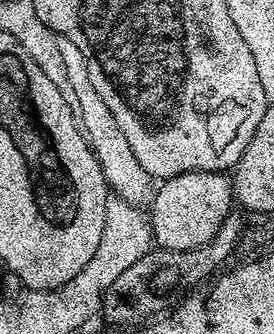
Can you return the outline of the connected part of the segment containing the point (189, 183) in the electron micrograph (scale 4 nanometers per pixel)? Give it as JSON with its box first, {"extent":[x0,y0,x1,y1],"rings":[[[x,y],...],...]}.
{"extent":[148,170,234,250],"rings":[[[213,170],[212,172],[184,172],[180,176],[172,176],[161,183],[162,186],[153,191],[152,201],[148,206],[150,232],[153,241],[164,250],[187,250],[200,248],[200,244],[208,244],[212,236],[216,236],[216,228],[224,224],[224,220],[232,212],[234,188],[229,173]]]}

